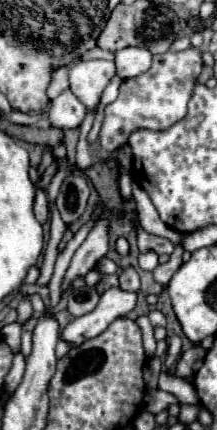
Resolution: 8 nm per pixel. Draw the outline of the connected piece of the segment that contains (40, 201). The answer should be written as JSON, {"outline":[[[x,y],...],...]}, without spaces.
{"outline":[[[37,190],[35,196],[35,218],[43,224],[49,218],[49,210],[47,210],[47,196],[43,190]]]}

